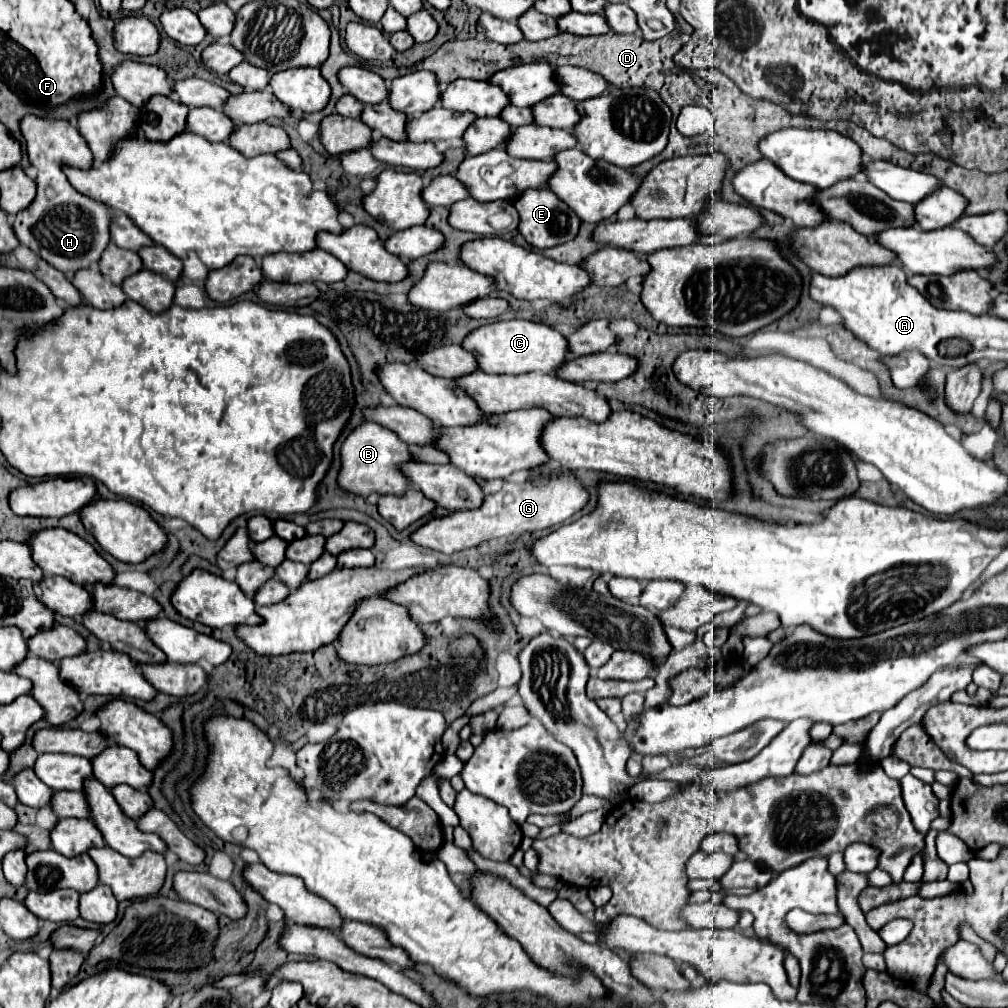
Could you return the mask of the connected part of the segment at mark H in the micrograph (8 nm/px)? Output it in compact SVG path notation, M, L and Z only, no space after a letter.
M28 115L20 127L28 143L30 163L38 169L38 195L36 201L32 201L32 207L16 215L14 233L22 245L32 249L46 263L60 269L68 279L72 279L76 271L98 265L104 249L110 243L110 223L114 213L106 203L78 193L62 171L62 167L90 169L94 165L94 157L84 137L72 123Z

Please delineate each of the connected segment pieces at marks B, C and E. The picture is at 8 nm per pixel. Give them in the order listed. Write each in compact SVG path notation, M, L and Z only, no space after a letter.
M368 421L360 427L356 427L342 443L342 469L338 475L338 483L340 487L368 497L370 493L378 493L378 495L398 495L402 497L408 491L408 479L406 475L400 471L402 463L410 463L410 461L418 461L408 445L404 441L398 439L398 435L374 421Z
M500 321L492 325L484 325L468 335L468 341L462 345L464 349L476 353L480 357L480 369L486 373L504 373L504 375L520 375L542 371L546 375L554 375L562 363L568 359L568 341L566 337L544 323L534 321Z
M530 189L528 193L522 193L514 201L514 207L520 213L520 227L518 227L518 231L536 249L556 247L556 245L572 241L578 235L578 229L580 229L578 215L562 199L558 199L550 189L542 189L542 191Z

